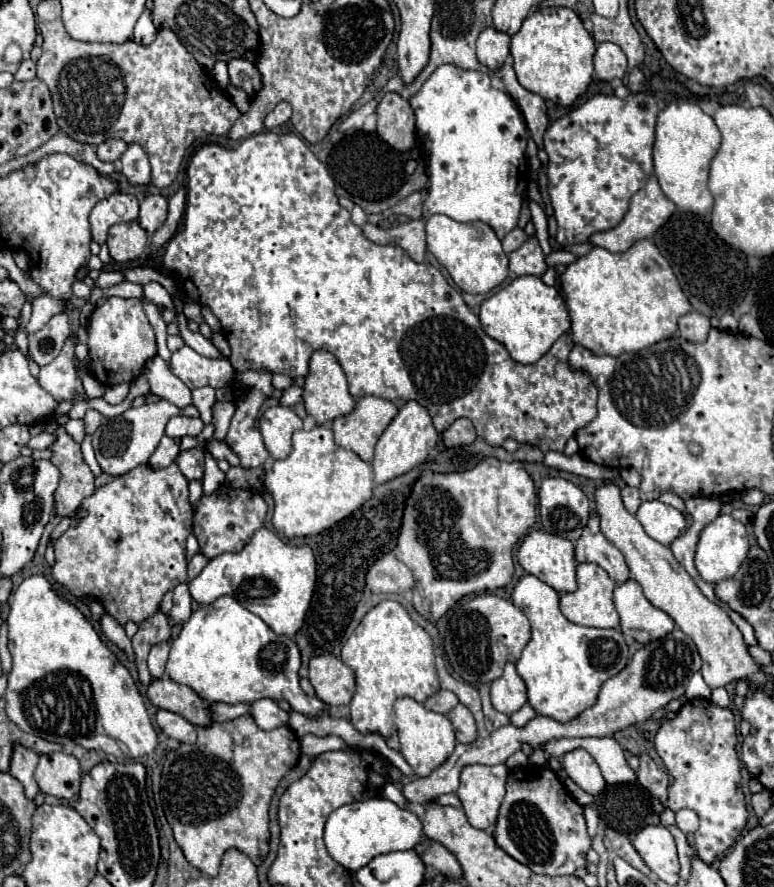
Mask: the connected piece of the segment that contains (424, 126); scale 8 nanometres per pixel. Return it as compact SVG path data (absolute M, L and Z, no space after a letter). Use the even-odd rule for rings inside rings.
M441 65L433 71L433 75L423 83L421 91L415 93L411 99L409 99L413 111L415 111L415 117L417 117L417 139L419 139L419 145L427 157L427 169L429 169L429 191L427 191L427 199L423 203L423 219L429 219L431 215L435 213L443 213L455 221L463 221L463 223L469 223L469 221L481 221L481 223L487 223L489 227L493 227L493 231L497 233L499 239L503 239L511 229L517 227L517 219L519 219L519 211L521 211L521 205L523 205L523 199L525 199L525 193L527 193L527 185L529 185L529 165L527 165L527 127L525 127L525 119L521 115L521 109L517 107L517 103L501 89L495 89L491 85L491 77L487 73L481 73L481 71L465 71L465 69L459 69L455 65Z

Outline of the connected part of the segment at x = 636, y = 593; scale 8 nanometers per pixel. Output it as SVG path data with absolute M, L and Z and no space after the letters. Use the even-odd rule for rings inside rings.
M633 579L615 587L613 601L621 617L621 631L643 645L665 637L675 627L673 619L667 613L647 601L641 585Z

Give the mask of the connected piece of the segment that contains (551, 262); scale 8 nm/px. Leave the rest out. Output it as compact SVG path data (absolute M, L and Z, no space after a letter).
M551 251L547 257L545 257L545 263L549 267L555 267L555 265L569 265L573 263L577 257L573 253L567 253L567 251Z

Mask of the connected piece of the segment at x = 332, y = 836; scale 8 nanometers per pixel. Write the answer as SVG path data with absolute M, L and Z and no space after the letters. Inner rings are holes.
M385 797L357 801L335 809L325 823L325 845L329 855L347 871L359 871L371 859L391 851L405 851L417 847L421 841L421 821L407 809L399 809Z

